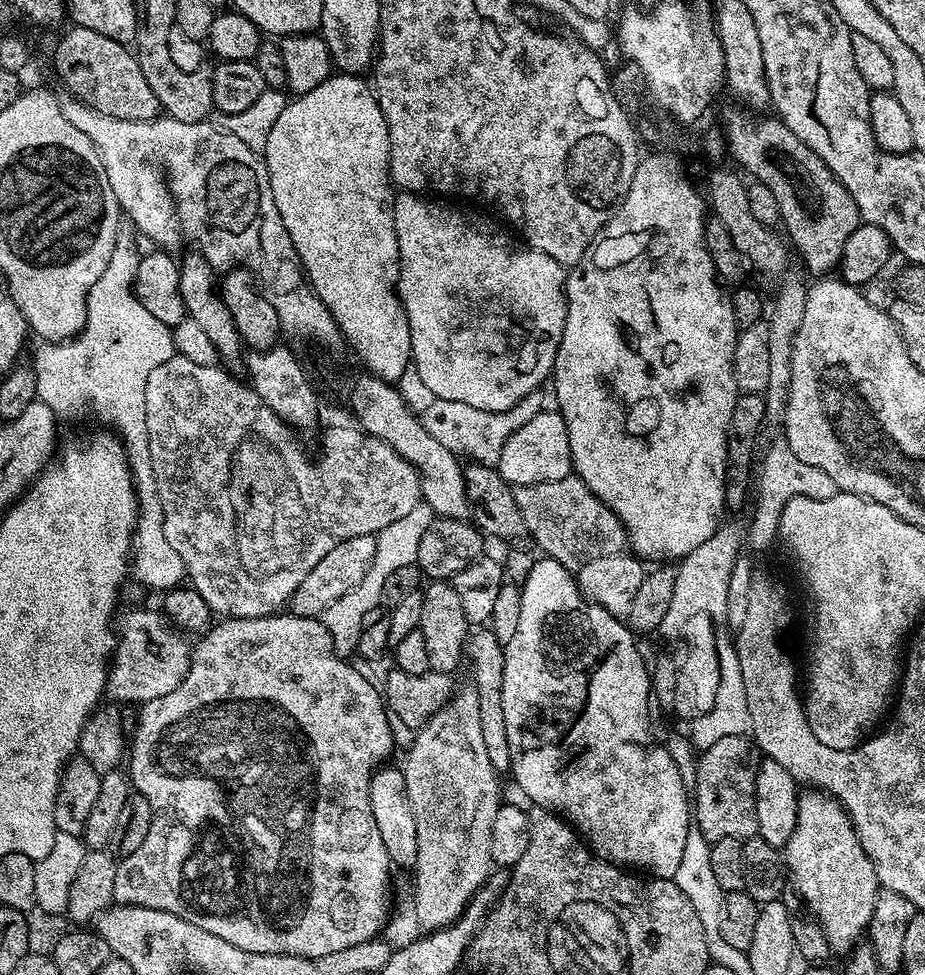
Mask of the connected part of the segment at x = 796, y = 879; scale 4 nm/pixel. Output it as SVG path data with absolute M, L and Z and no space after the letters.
M804 790L798 802L798 822L782 855L790 873L790 884L808 903L811 915L826 934L833 953L852 952L867 933L874 906L881 892L874 862L862 850L848 811L819 790Z

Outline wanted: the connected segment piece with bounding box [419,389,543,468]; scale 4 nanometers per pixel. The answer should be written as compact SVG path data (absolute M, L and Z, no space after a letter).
M539 389L532 391L515 403L510 410L486 411L475 409L466 402L450 402L449 399L433 397L430 404L419 413L423 429L432 438L437 439L442 446L446 447L457 456L468 456L473 463L490 467L497 467L500 462L502 447L509 440L514 430L521 429L531 418L542 412L543 401Z

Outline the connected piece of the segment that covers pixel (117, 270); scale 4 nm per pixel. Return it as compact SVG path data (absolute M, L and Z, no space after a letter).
M121 231L114 242L114 254L110 262L106 262L106 270L102 270L102 278L94 282L88 295L88 313L84 328L73 340L59 342L37 343L36 353L30 359L30 366L34 370L36 379L36 399L41 400L50 410L57 414L72 416L83 404L97 408L108 419L113 433L124 445L124 453L128 456L128 469L132 471L132 482L136 485L136 503L138 515L136 518L136 532L132 535L132 555L130 568L142 583L148 584L157 576L164 580L173 576L173 581L185 579L184 563L178 550L170 546L166 539L164 519L162 518L162 498L158 494L158 486L154 478L154 464L150 462L150 434L146 434L146 378L150 378L150 370L154 366L162 366L170 357L177 355L173 329L167 324L158 322L146 306L135 294L136 271L140 261L141 249L136 249L137 237L131 231Z

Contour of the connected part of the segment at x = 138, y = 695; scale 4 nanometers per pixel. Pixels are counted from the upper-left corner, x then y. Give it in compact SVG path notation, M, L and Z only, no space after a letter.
M132 608L123 612L118 616L116 650L108 666L107 699L139 706L170 694L170 690L178 690L192 661L193 645L189 637L179 628L173 628L168 617L159 611Z

